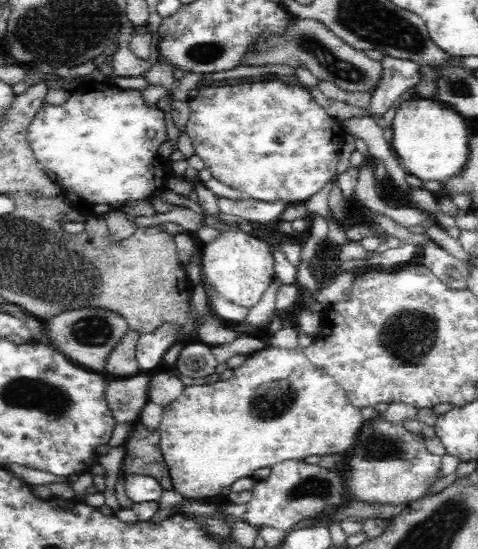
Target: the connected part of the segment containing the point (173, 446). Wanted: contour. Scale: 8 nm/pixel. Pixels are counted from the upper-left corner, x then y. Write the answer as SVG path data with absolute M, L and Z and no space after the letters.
M270 345L266 346L266 349L260 349L260 351L256 351L256 353L252 353L252 355L247 357L248 359L238 369L234 369L232 377L228 377L226 380L220 379L212 383L212 385L187 386L180 397L176 398L170 405L163 407L162 419L157 431L157 434L160 436L160 449L162 450L165 463L169 467L170 476L172 476L173 490L180 493L183 498L204 501L205 499L221 495L224 487L230 487L238 479L252 478L254 473L258 469L262 469L262 467L274 468L276 465L288 461L303 461L309 456L323 458L330 455L330 453L346 452L353 446L355 435L365 420L361 411L348 402L344 390L336 384L334 378L314 366L306 358L302 348L282 349L282 347L272 347Z

